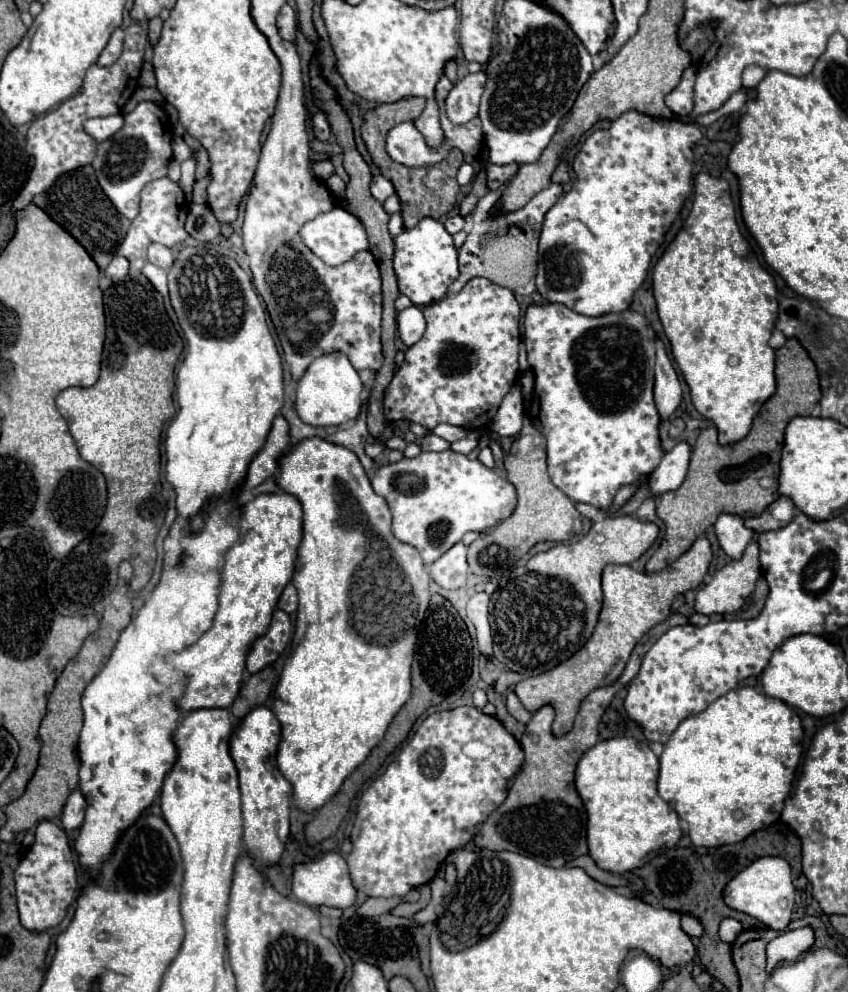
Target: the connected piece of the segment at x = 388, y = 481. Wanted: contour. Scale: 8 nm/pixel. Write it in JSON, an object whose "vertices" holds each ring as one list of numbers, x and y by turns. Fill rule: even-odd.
{"vertices":[[451,450,421,452,417,458,403,458,397,464,381,466,371,478,371,486,389,504,389,510,393,514,393,536,415,546,427,566,433,564,441,554,445,554,455,542,459,542,465,532,489,530,497,526,513,512,517,502,511,482,485,468,479,460,469,460,467,456]]}

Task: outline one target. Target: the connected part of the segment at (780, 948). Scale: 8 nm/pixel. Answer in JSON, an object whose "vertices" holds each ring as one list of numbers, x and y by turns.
{"vertices":[[803,926,787,930,767,944,767,970,771,972,781,962,795,962,803,952,813,946,813,928]]}

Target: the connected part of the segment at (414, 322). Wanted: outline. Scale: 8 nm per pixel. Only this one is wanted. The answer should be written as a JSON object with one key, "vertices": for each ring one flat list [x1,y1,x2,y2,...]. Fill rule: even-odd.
{"vertices":[[409,306,397,314,397,330,405,346,415,344,425,332,425,318,419,306]]}

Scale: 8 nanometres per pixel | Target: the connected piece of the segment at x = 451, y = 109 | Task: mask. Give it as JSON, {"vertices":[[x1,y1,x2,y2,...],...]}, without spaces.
{"vertices":[[485,72,467,74,463,80,455,82,445,100,445,110,451,122,465,124,479,112,479,100,485,86]]}

